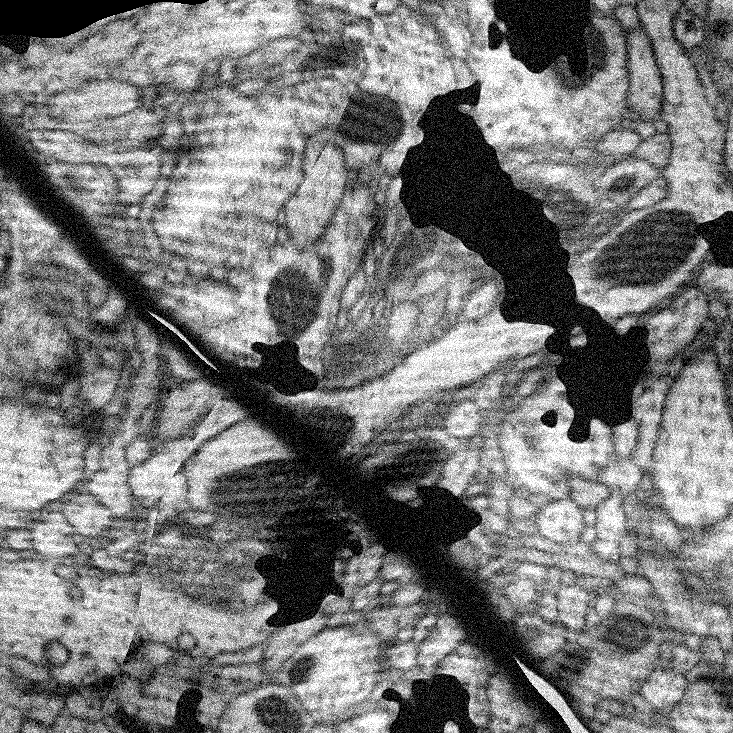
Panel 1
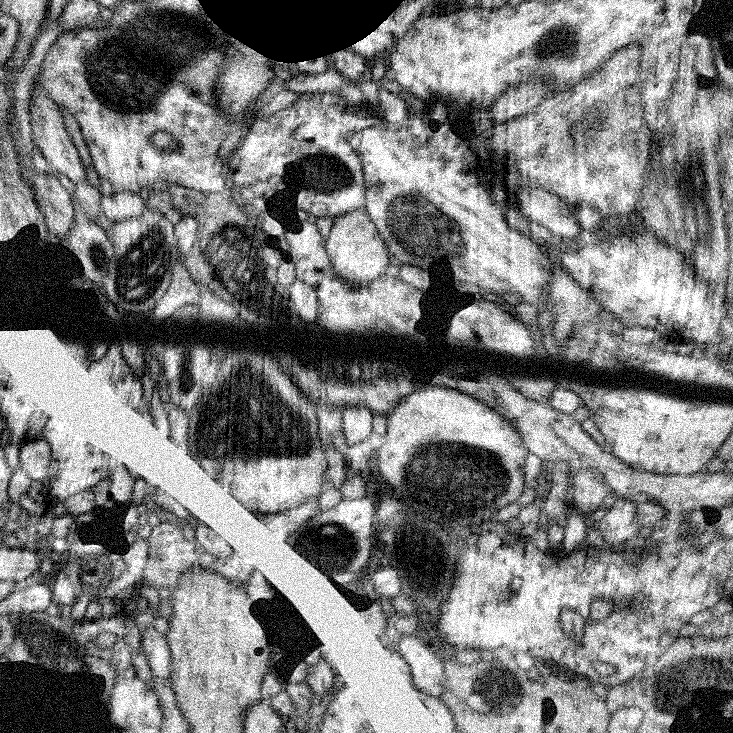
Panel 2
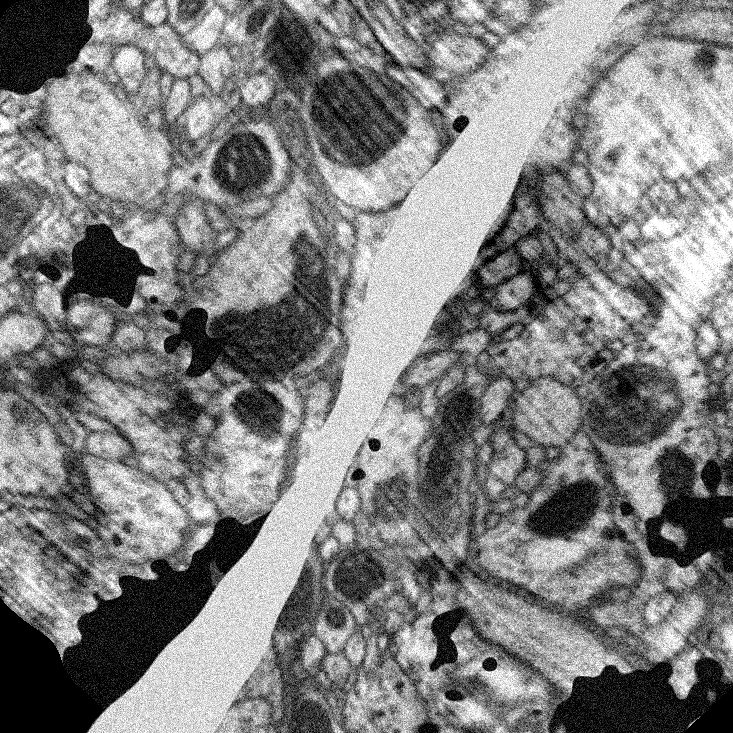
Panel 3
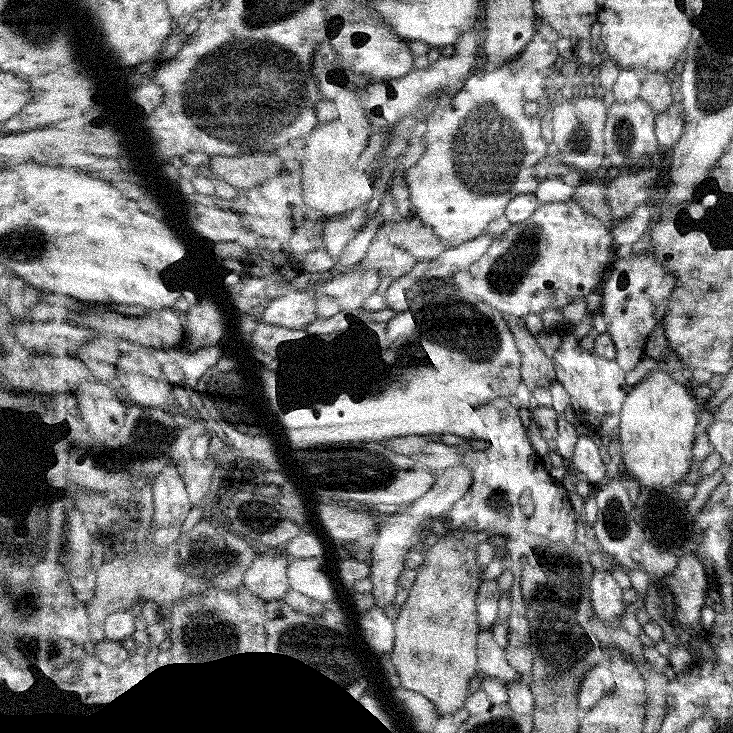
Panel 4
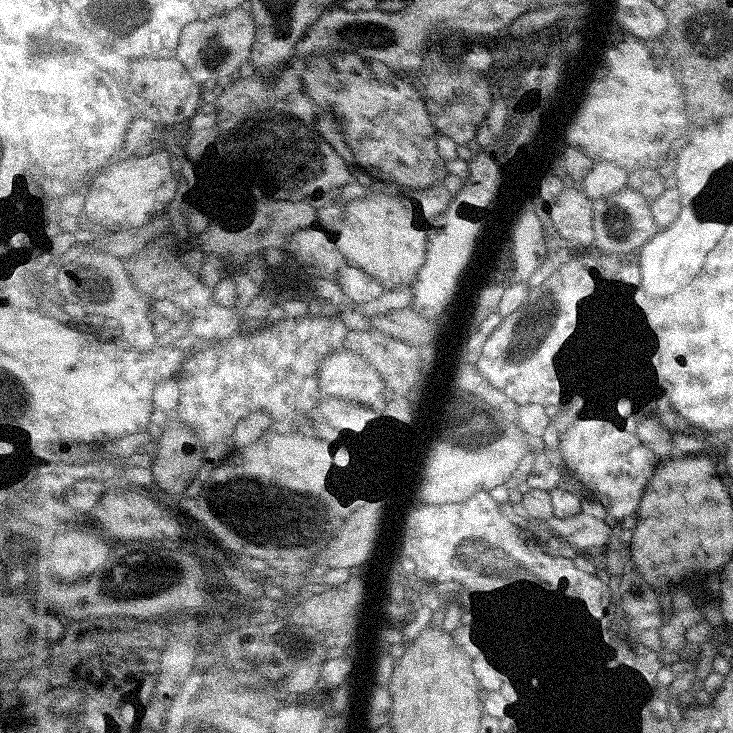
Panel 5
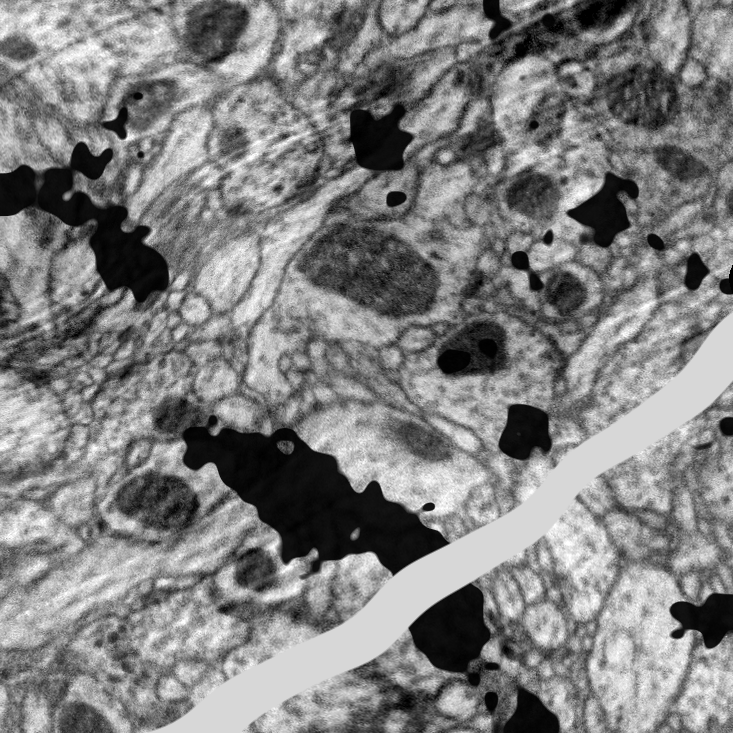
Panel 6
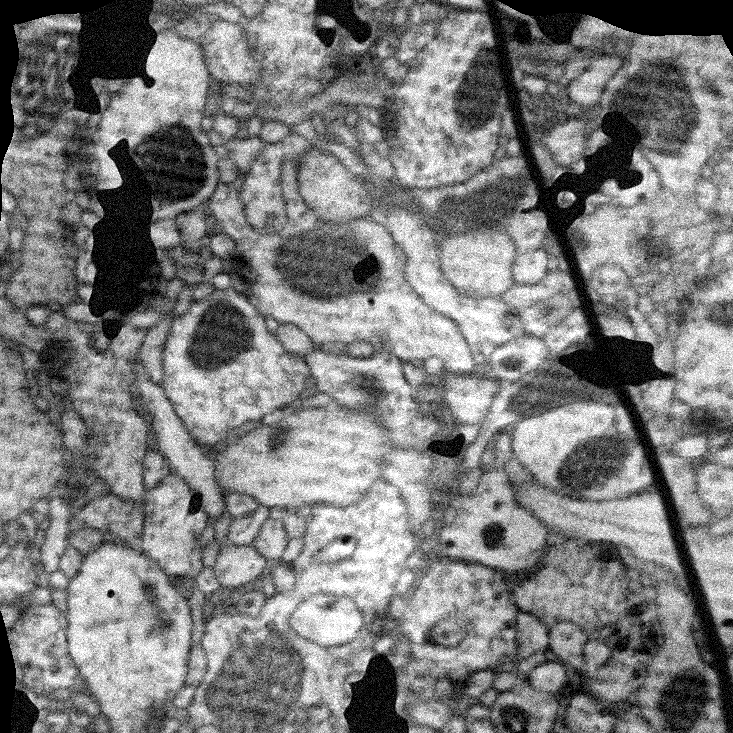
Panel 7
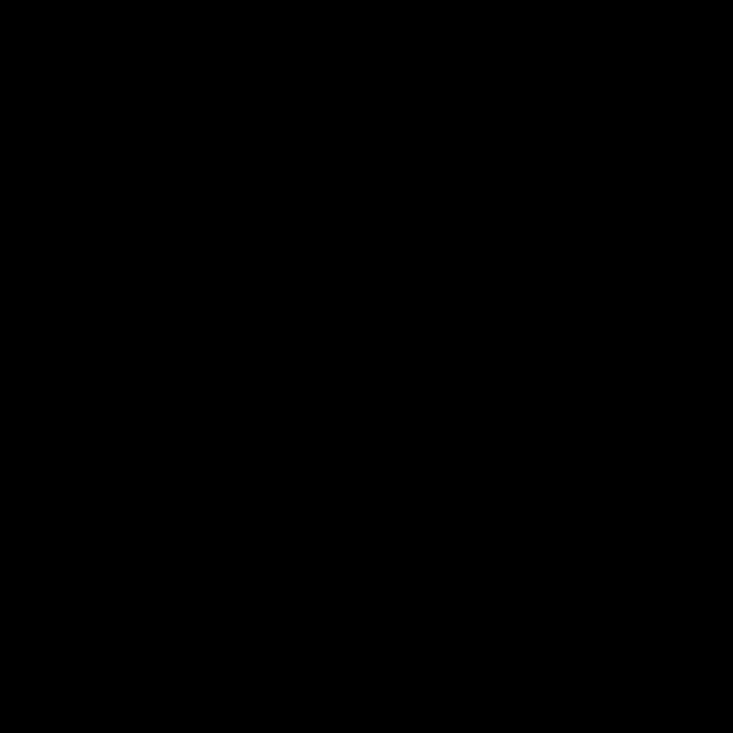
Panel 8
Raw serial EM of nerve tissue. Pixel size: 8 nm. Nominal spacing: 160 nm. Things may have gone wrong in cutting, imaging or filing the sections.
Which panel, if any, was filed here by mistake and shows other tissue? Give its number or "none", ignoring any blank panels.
none

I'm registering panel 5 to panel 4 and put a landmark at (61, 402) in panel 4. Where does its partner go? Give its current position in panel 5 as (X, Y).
(45, 536)

